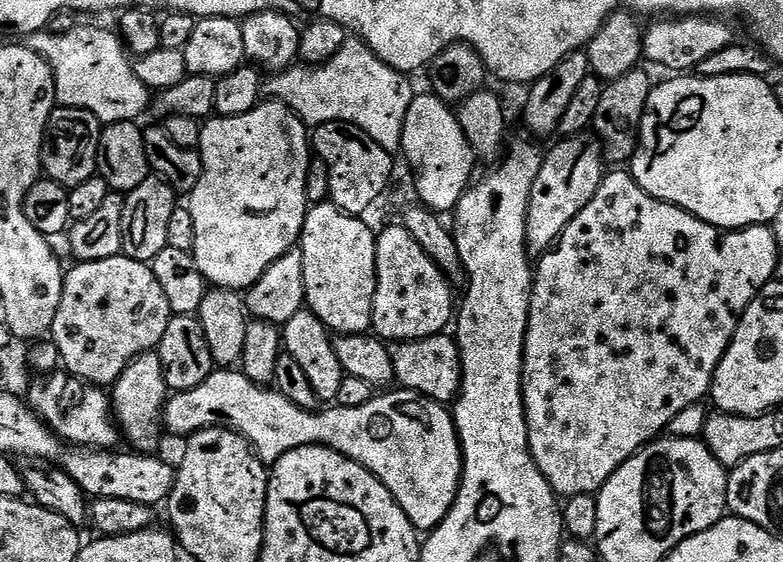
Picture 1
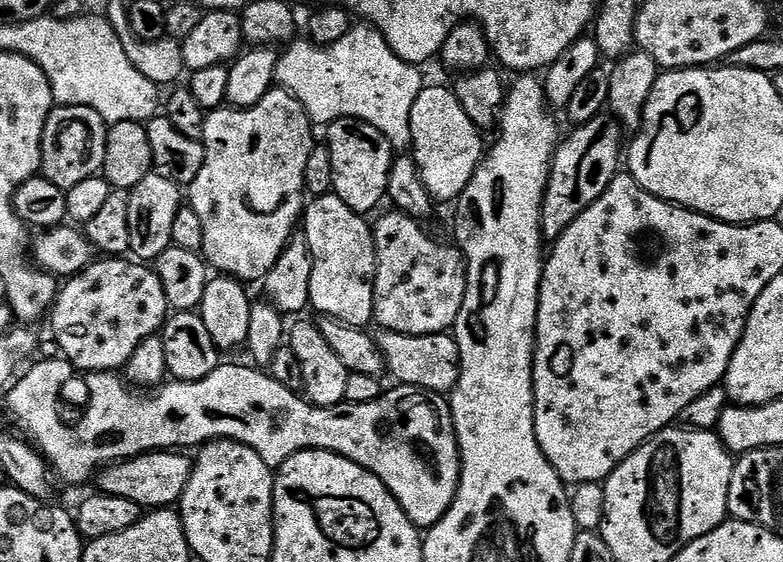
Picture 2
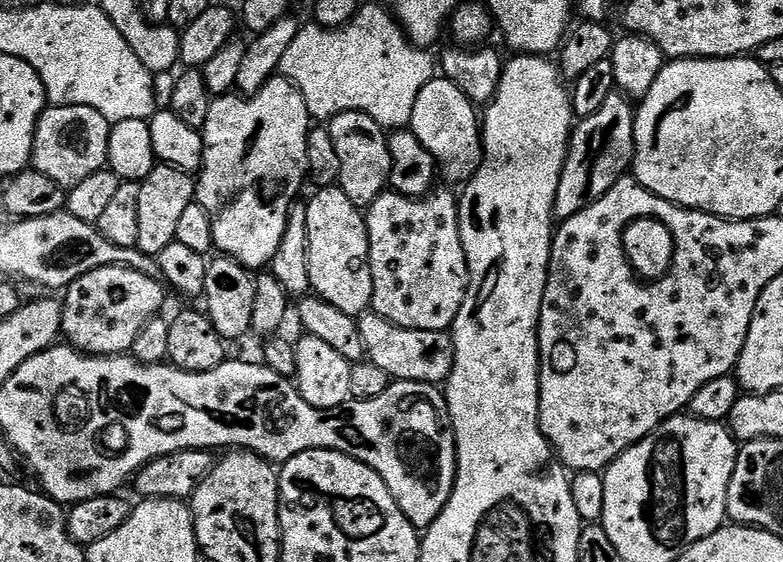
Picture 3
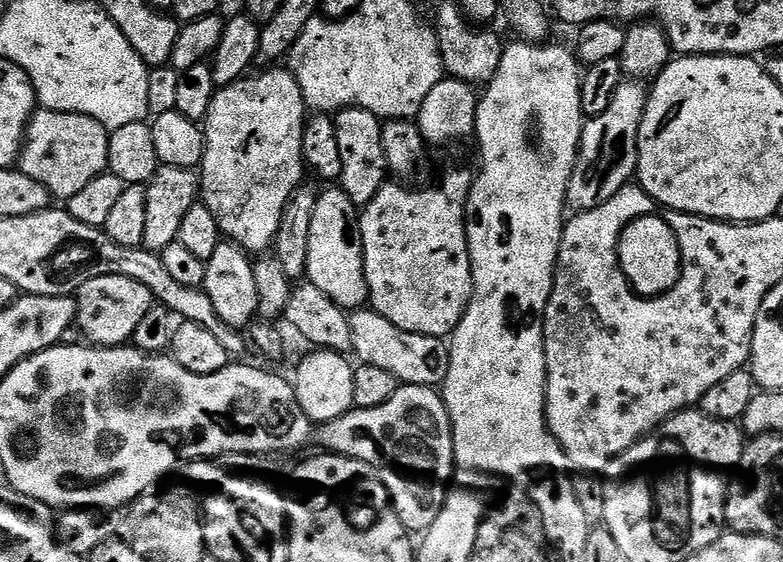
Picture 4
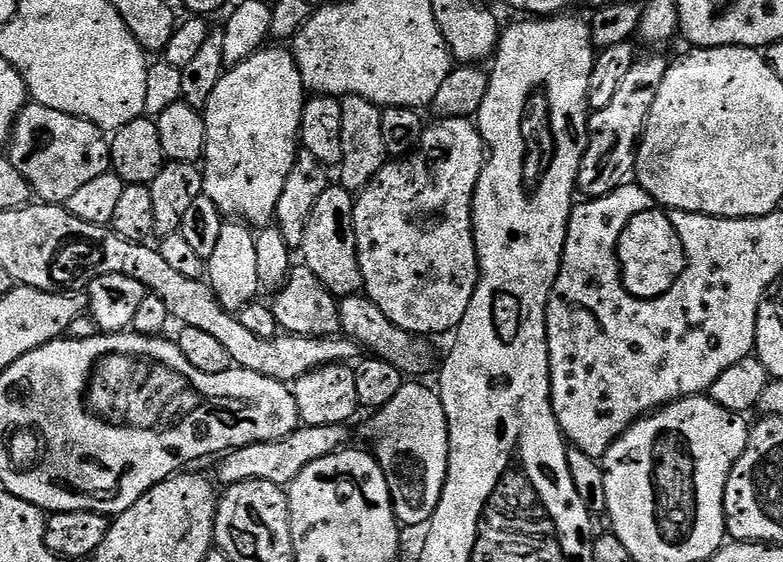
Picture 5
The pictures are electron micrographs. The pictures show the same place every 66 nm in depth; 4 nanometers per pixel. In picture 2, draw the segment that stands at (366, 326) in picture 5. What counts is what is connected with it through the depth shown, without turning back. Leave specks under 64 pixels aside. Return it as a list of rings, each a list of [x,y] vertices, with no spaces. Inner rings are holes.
[[[381,331],[379,335],[375,337],[375,342],[377,347],[380,348],[381,355],[384,356],[387,375],[390,374],[396,379],[393,381],[409,388],[422,388],[425,392],[437,394],[451,393],[452,389],[456,387],[460,377],[460,351],[451,335],[439,332],[438,334],[426,334],[425,336],[411,336],[401,332],[386,331]]]

